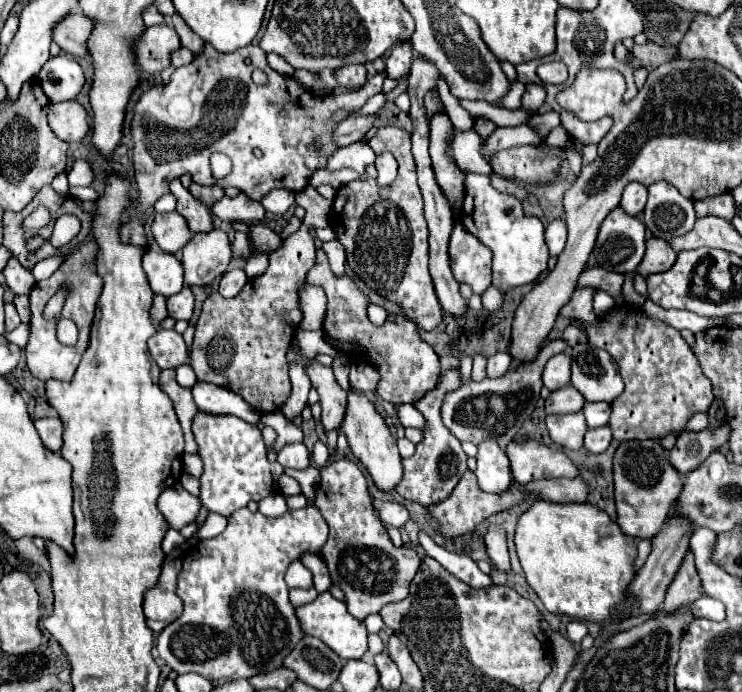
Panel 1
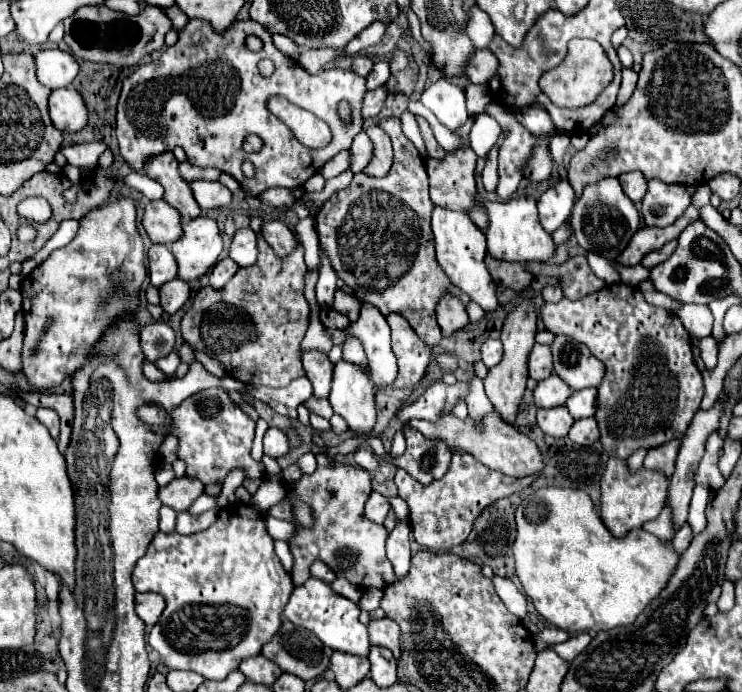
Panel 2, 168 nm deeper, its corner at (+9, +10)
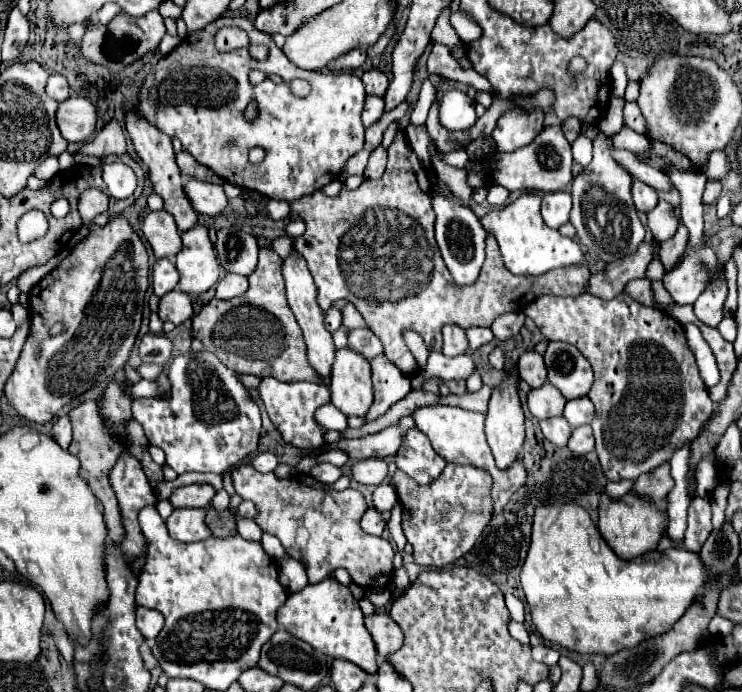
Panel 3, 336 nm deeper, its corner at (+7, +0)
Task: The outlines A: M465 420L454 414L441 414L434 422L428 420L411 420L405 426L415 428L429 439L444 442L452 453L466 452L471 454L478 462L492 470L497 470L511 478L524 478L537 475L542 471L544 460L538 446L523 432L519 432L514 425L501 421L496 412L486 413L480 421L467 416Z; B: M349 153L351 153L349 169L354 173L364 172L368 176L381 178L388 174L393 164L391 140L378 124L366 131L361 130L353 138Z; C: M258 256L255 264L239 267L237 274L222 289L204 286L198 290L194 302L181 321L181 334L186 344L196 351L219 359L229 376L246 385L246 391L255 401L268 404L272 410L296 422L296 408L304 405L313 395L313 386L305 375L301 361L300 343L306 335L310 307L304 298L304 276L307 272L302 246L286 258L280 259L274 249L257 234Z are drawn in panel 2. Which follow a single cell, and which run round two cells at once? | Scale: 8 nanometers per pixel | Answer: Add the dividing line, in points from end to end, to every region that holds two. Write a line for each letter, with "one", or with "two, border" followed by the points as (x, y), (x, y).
A: one
B: two, border (366, 131), (365, 133), (373, 144), (373, 153), (371, 160), (363, 171)
C: two, border (305, 375), (296, 377), (287, 385), (280, 387), (263, 384), (246, 385)

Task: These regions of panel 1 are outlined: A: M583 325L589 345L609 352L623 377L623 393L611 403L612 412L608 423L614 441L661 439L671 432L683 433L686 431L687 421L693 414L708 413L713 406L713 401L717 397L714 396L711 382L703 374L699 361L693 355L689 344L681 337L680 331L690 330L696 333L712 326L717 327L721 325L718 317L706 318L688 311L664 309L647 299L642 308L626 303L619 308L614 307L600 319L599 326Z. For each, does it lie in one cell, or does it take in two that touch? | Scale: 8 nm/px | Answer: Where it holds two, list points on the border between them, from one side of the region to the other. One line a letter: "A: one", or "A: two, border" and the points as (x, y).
A: two, border (642, 308), (641, 310), (648, 317), (663, 321), (679, 331)

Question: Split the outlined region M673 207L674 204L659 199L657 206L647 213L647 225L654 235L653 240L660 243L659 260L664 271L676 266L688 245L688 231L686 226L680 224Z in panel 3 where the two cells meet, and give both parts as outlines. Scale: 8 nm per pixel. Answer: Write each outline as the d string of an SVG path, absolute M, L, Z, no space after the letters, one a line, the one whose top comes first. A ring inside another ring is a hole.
M659 199L657 206L647 213L648 228L654 235L653 240L659 243L670 240L679 228L680 220L675 216L673 207L674 204Z
M679 225L675 236L670 237L670 240L661 242L659 246L659 260L662 262L664 271L669 271L676 266L680 260L682 253L688 245L688 231L686 226Z

